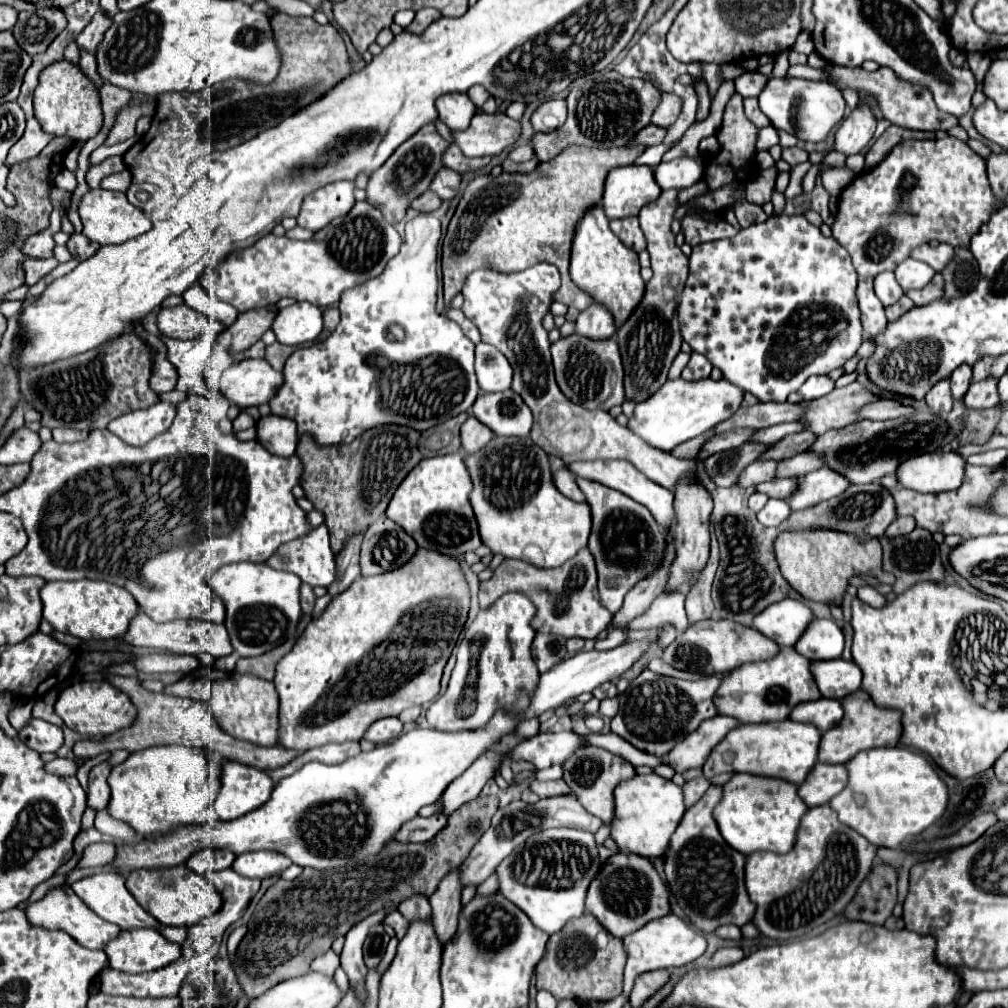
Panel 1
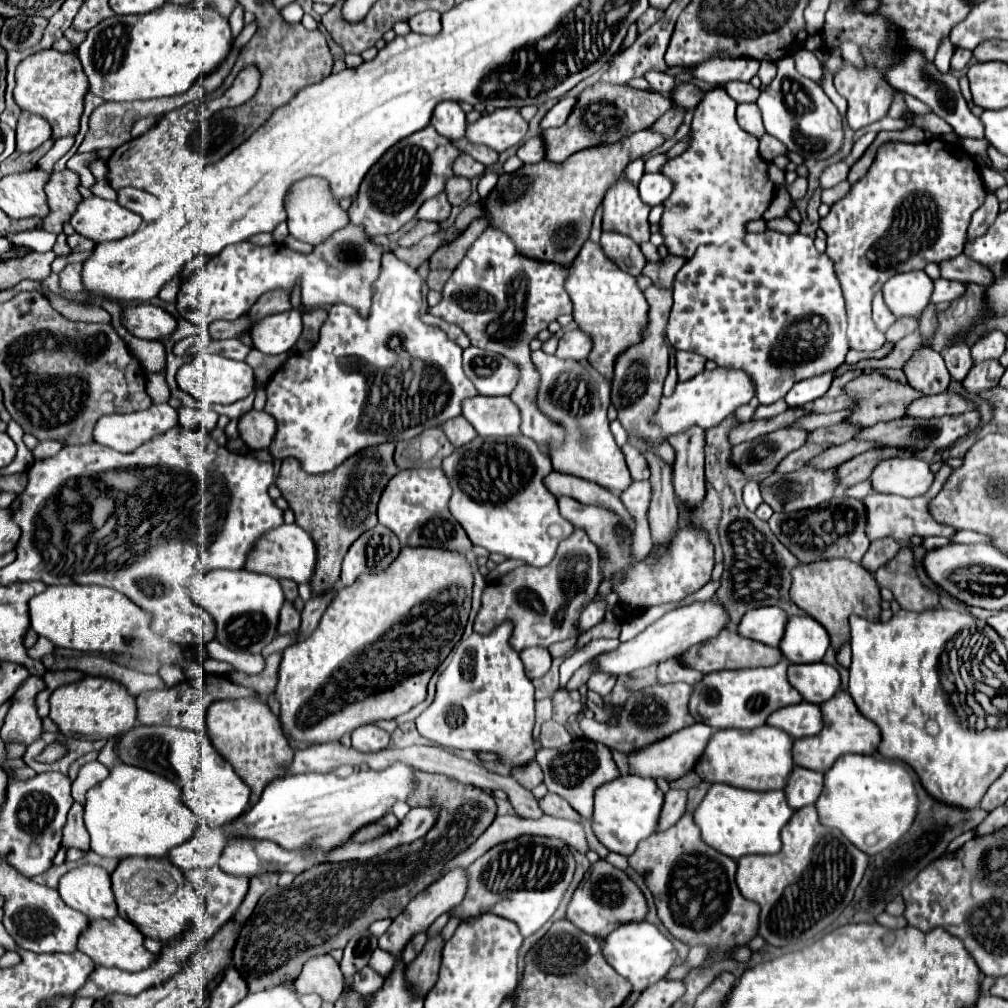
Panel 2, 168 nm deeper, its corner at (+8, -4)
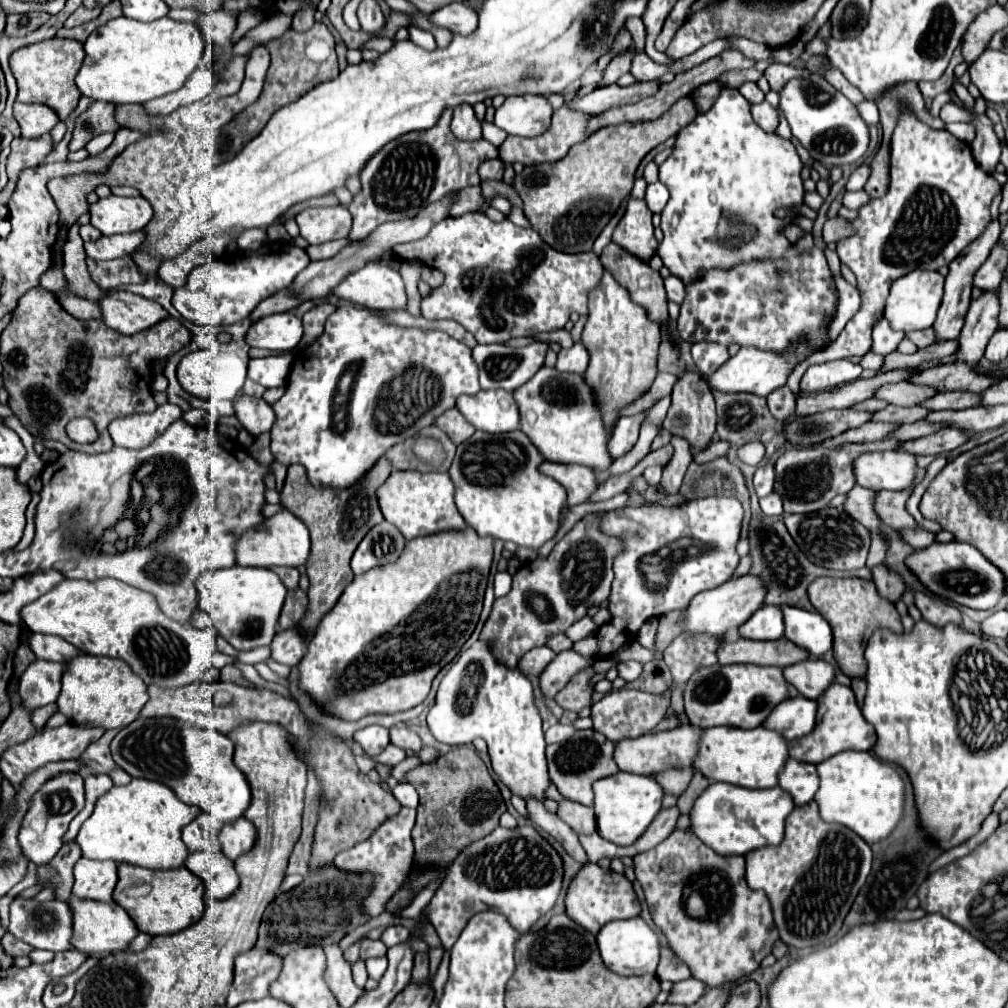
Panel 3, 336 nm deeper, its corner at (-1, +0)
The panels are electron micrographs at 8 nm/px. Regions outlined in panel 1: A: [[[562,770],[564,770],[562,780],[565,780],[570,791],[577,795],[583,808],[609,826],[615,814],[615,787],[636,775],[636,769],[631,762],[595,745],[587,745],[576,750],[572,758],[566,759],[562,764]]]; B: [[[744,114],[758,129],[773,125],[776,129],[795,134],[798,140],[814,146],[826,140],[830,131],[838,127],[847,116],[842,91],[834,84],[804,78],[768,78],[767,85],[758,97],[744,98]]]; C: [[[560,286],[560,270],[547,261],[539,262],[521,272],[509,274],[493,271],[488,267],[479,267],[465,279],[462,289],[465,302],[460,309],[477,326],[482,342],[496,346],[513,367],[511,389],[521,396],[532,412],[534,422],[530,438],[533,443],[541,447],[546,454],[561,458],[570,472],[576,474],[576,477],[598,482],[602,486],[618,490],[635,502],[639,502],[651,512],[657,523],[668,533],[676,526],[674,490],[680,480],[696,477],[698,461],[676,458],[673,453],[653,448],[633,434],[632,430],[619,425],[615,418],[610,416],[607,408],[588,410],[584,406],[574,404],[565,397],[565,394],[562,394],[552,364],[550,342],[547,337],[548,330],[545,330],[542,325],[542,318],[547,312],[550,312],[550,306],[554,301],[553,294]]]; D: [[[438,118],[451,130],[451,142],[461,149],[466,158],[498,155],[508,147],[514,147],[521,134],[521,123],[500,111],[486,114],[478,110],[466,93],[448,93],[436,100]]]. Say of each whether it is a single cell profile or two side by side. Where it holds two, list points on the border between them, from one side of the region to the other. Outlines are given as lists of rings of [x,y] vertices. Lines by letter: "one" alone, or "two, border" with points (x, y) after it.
A: one
B: two, border (758, 97), (758, 106), (768, 118), (770, 124)
C: two, border (568, 467), (573, 461), (580, 460), (625, 459), (657, 484), (673, 491)
D: two, border (478, 110), (464, 129), (451, 131)

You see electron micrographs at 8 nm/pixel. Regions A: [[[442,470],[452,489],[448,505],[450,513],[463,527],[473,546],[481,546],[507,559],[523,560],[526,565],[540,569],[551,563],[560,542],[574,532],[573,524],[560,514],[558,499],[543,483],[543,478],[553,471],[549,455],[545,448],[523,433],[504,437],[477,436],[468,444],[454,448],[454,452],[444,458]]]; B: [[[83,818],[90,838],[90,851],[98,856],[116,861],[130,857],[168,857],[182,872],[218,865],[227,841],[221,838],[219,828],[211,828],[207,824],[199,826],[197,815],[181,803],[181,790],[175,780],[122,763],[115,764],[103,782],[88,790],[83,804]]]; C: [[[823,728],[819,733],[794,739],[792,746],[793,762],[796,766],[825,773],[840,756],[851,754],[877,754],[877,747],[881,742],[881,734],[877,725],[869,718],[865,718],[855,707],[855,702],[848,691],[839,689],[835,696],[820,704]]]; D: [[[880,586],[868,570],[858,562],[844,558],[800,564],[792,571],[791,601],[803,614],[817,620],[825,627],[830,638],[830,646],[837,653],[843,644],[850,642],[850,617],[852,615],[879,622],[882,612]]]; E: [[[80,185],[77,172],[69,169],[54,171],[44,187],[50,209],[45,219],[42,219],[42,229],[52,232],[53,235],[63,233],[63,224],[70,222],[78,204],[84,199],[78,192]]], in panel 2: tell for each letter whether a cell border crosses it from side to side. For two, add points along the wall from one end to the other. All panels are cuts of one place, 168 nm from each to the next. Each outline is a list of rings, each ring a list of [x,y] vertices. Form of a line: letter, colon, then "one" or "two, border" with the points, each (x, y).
A: one
B: two, border (199, 826), (186, 840), (175, 845), (168, 852), (168, 856)
C: one
D: one
E: one

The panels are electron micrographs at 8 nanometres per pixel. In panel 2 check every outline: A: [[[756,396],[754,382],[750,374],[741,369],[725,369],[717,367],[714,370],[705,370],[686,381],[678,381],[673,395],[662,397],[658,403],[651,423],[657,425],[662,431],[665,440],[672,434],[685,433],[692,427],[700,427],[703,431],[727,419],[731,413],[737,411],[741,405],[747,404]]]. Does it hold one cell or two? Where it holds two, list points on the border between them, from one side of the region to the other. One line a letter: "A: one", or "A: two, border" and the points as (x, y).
A: one

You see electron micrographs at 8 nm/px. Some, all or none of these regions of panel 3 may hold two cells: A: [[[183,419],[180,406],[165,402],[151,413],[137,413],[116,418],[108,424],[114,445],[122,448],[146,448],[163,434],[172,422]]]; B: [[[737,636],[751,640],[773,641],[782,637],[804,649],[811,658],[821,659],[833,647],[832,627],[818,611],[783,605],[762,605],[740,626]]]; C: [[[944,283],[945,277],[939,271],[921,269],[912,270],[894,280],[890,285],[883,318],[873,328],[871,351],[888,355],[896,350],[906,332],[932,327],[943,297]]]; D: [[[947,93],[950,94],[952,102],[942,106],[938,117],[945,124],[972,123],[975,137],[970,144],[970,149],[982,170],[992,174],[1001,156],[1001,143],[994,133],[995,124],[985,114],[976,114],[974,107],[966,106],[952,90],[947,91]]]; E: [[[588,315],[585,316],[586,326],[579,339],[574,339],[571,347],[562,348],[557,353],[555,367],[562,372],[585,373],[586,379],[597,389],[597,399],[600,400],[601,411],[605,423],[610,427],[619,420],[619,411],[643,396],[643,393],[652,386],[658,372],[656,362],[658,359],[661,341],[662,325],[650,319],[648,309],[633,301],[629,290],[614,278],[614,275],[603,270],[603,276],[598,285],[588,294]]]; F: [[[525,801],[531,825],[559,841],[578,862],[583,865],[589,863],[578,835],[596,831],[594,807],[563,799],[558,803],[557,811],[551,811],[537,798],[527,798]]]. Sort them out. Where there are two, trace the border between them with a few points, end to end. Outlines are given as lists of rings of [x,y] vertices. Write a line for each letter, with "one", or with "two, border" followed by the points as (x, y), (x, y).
A: one
B: two, border (782, 607), (783, 622), (785, 636)
C: two, border (883, 317), (894, 329), (900, 329), (904, 333)
D: two, border (951, 102), (961, 107), (972, 118), (972, 122)
E: two, border (579, 338), (589, 353), (585, 373)
F: two, border (555, 811), (565, 823), (577, 835)

